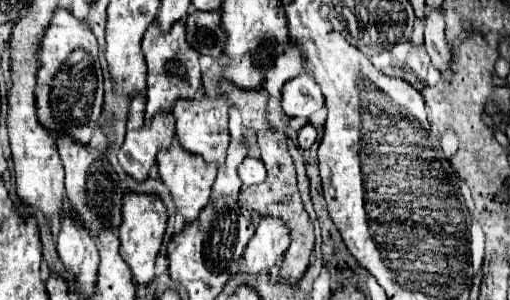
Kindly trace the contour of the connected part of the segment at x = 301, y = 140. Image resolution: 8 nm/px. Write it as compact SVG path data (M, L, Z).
M307 123L303 129L299 129L299 133L297 133L297 143L299 143L301 149L309 149L309 147L315 143L315 137L317 137L315 127Z

